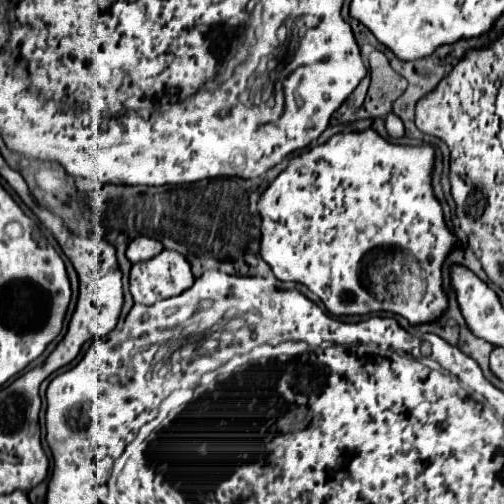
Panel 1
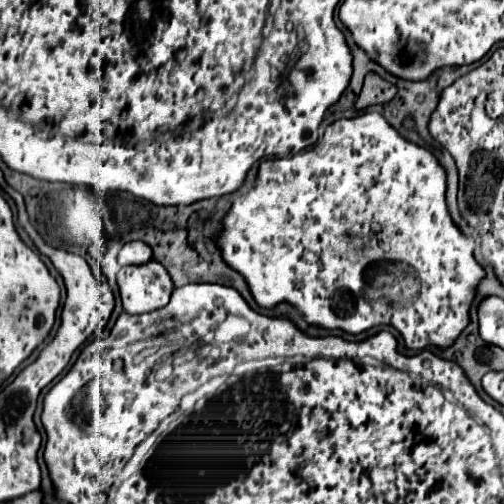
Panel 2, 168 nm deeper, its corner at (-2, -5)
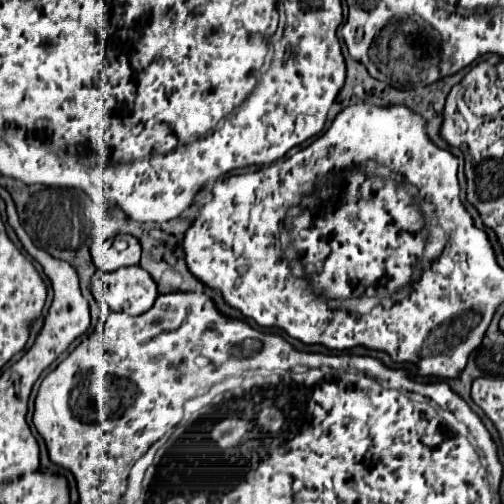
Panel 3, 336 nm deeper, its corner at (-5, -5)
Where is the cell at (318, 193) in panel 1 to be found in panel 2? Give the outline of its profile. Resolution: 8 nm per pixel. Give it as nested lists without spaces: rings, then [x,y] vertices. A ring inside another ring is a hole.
[[[367,113],[355,119],[339,119],[325,129],[323,139],[313,149],[303,151],[295,157],[262,160],[255,187],[233,201],[233,209],[227,213],[223,221],[225,229],[217,241],[221,241],[221,251],[225,261],[229,261],[233,269],[241,271],[247,277],[251,293],[261,307],[273,307],[281,301],[287,301],[305,315],[307,323],[325,329],[343,329],[347,333],[361,333],[369,327],[389,323],[403,335],[403,341],[409,349],[421,349],[427,345],[447,347],[469,323],[469,305],[473,301],[473,289],[477,287],[485,271],[473,257],[473,247],[475,247],[473,239],[465,237],[449,217],[445,203],[445,187],[447,187],[445,171],[437,163],[435,155],[429,149],[405,141],[385,121],[381,113]]]

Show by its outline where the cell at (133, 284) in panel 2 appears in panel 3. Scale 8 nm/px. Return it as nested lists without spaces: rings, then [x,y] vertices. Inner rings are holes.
[[[138,265],[120,267],[112,273],[102,273],[102,277],[104,279],[98,281],[94,277],[90,289],[96,301],[110,311],[140,315],[148,311],[152,307],[152,301],[158,297],[156,283]]]

